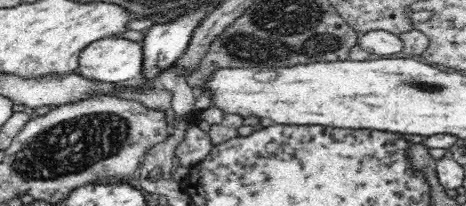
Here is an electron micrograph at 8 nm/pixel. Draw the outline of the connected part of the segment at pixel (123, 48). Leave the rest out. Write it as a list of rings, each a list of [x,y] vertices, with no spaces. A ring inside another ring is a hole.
[[[107,37],[92,42],[79,53],[78,73],[106,84],[121,84],[143,75],[141,42]]]

